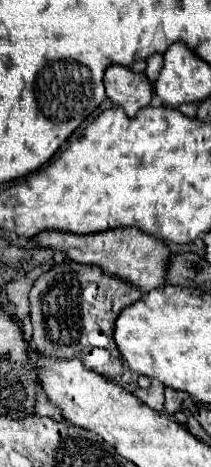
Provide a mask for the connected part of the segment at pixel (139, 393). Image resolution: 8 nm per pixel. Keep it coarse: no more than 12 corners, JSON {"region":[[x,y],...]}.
{"region":[[158,383],[148,389],[136,387],[142,403],[154,411],[164,409],[164,387]]}

